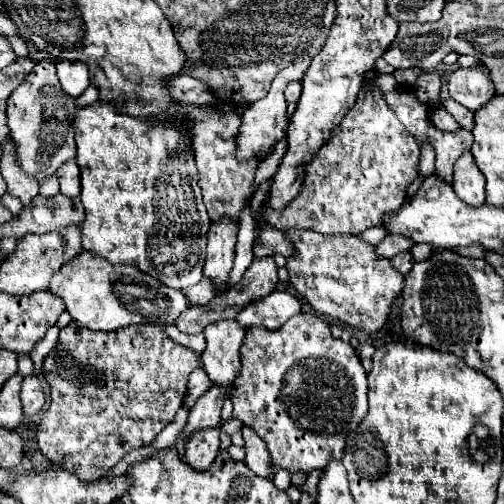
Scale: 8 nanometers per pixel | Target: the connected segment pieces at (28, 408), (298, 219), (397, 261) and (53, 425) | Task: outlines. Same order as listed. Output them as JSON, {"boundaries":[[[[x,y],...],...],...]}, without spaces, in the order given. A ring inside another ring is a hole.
{"boundaries":[[[[36,376],[24,378],[22,390],[20,390],[20,400],[22,400],[22,408],[24,408],[26,416],[34,416],[44,408],[46,396],[42,390],[42,382]]],[[[362,88],[354,108],[348,110],[332,138],[320,148],[312,164],[308,164],[300,196],[284,212],[266,208],[263,218],[276,230],[298,228],[328,236],[358,234],[378,226],[382,214],[401,207],[406,188],[418,178],[418,158],[420,146],[386,106],[382,94]]],[[[402,252],[402,254],[398,254],[398,256],[392,258],[392,266],[394,266],[396,270],[400,270],[402,276],[406,276],[406,274],[410,272],[412,264],[414,264],[414,260],[412,260],[410,252]]],[[[74,320],[62,328],[58,344],[44,358],[44,376],[50,384],[50,408],[36,430],[38,448],[50,462],[60,462],[80,480],[100,480],[124,454],[150,446],[160,430],[182,408],[190,372],[198,370],[200,354],[170,340],[162,326],[140,324],[116,332],[92,332]]]]}

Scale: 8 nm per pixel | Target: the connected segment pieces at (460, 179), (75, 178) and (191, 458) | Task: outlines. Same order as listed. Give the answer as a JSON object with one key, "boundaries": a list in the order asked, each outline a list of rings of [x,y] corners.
{"boundaries":[[[[464,152],[454,164],[454,182],[452,188],[460,200],[470,206],[482,206],[486,202],[484,194],[484,174],[476,168],[470,152]]],[[[66,162],[58,168],[56,178],[60,182],[60,194],[64,196],[78,196],[80,194],[80,170],[76,162]]],[[[220,426],[208,428],[206,432],[196,432],[186,440],[186,462],[196,470],[206,470],[216,454],[220,452]]]]}

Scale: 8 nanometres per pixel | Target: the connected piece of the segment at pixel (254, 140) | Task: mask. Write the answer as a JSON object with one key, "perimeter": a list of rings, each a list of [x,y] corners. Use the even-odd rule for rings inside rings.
{"perimeter":[[[300,58],[300,60],[296,60],[292,66],[284,68],[282,72],[278,72],[276,80],[272,82],[270,92],[268,92],[262,100],[258,100],[258,102],[246,106],[246,110],[242,112],[240,130],[238,130],[238,134],[236,134],[236,158],[238,158],[238,160],[242,160],[242,162],[248,162],[248,160],[260,162],[260,160],[268,158],[268,156],[274,152],[276,144],[286,136],[288,118],[286,118],[284,88],[286,88],[288,82],[294,82],[294,80],[300,82],[302,76],[304,76],[304,72],[306,72],[306,68],[308,68],[308,64],[310,64],[308,58]]]}

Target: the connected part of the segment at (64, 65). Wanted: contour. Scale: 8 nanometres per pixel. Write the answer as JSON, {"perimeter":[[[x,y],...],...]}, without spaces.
{"perimeter":[[[60,60],[56,64],[56,70],[58,70],[58,80],[62,84],[62,90],[74,98],[78,98],[90,84],[88,66],[84,62]]]}

